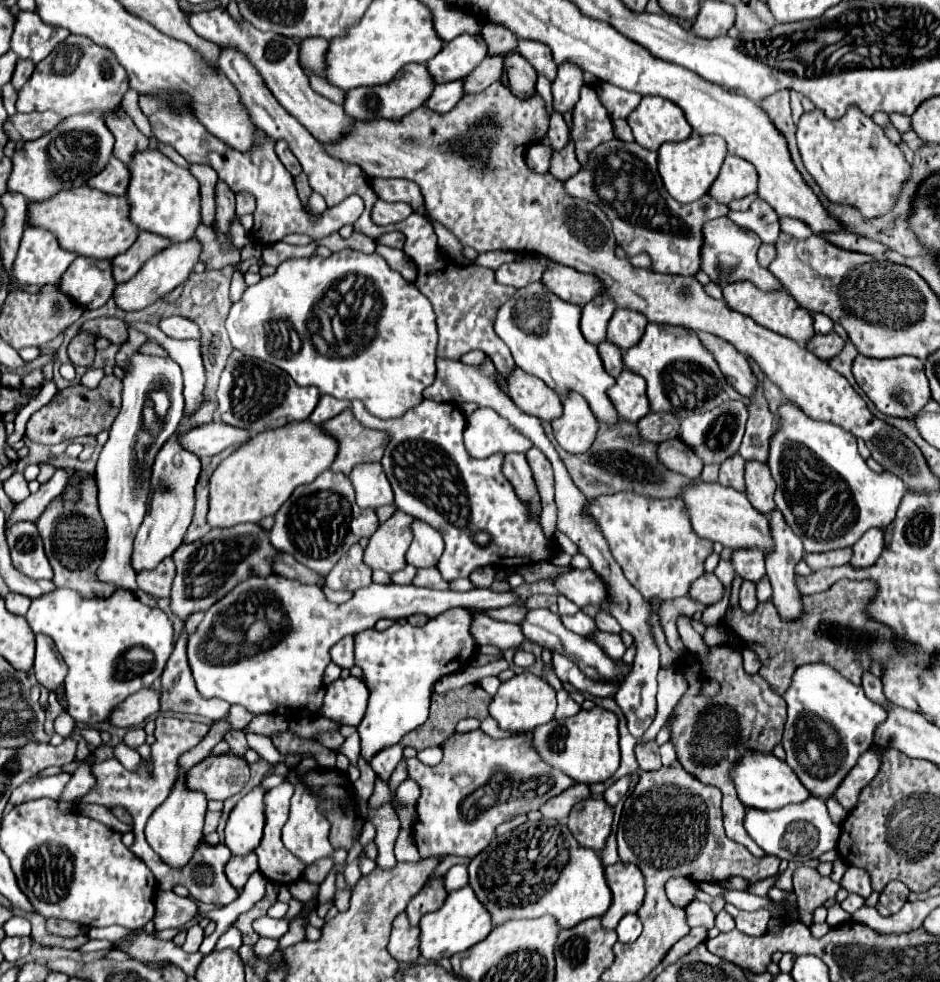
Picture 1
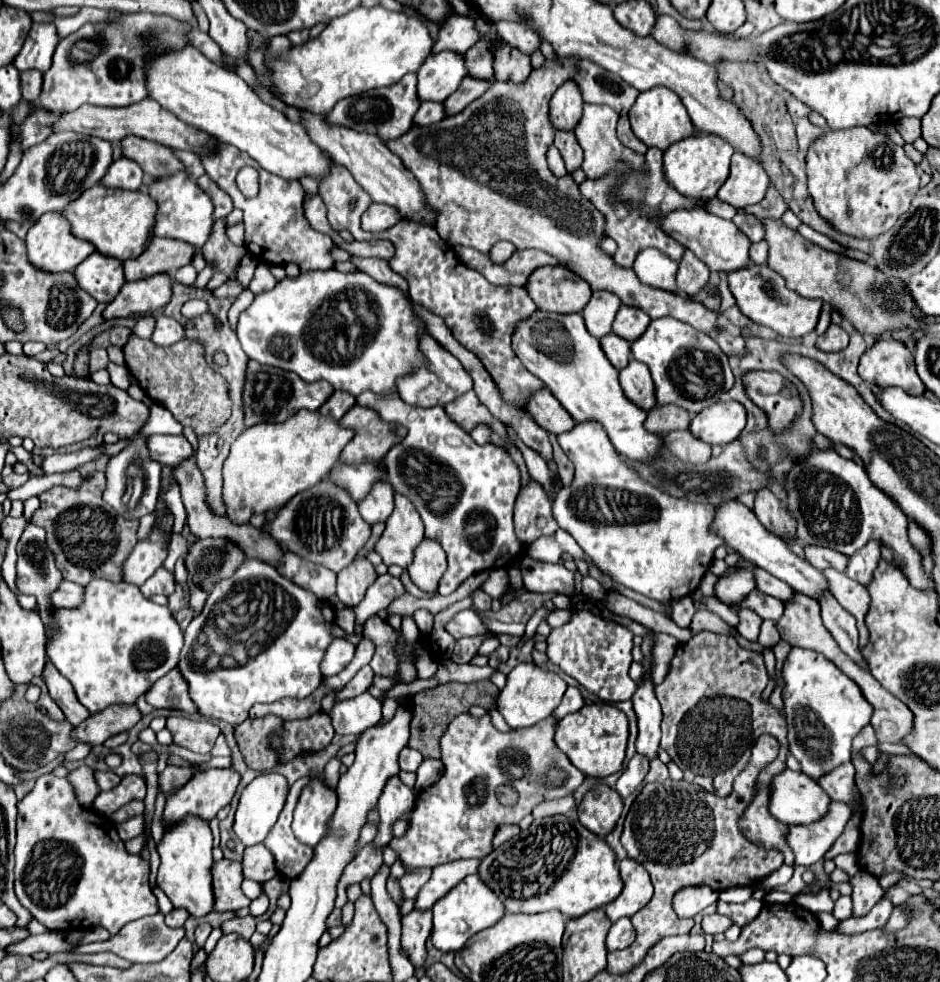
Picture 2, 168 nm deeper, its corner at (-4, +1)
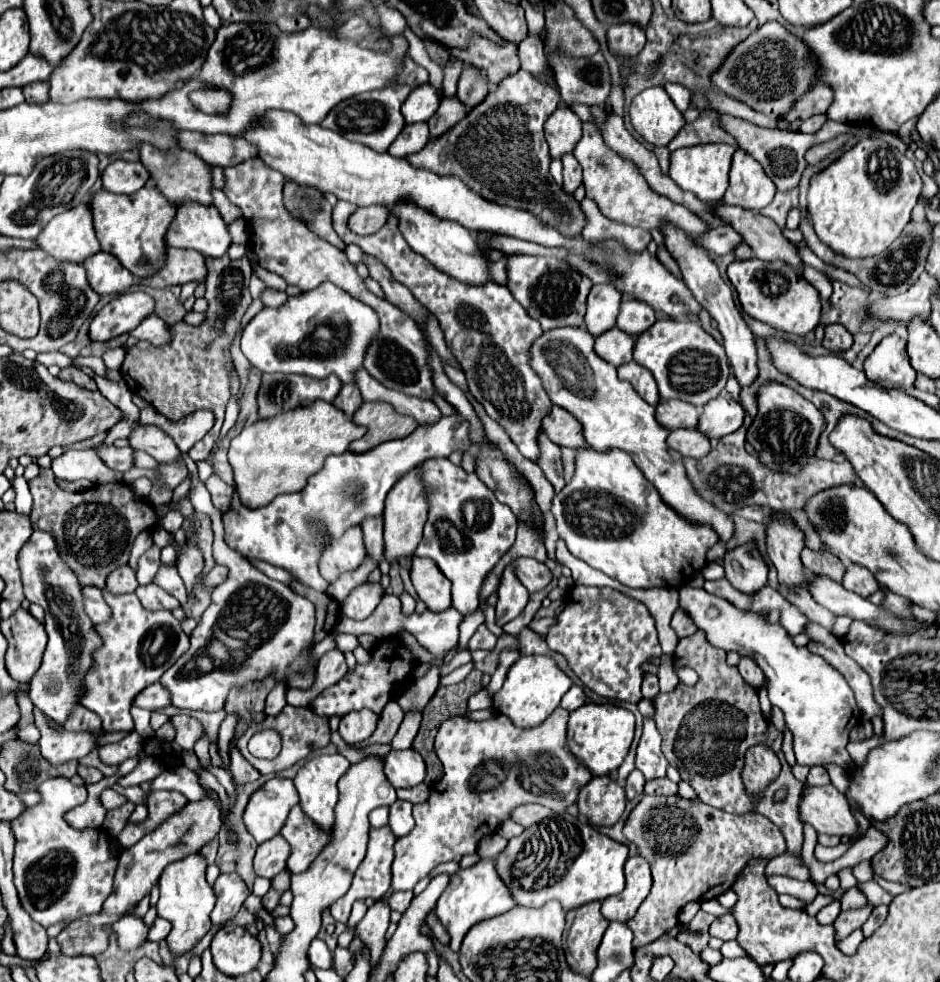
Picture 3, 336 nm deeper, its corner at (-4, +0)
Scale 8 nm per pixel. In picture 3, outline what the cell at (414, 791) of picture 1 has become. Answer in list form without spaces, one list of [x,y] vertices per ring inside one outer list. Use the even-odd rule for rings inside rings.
[[[381,900],[375,902],[363,920],[353,928],[353,936],[361,938],[371,948],[371,966],[375,966],[381,958],[381,952],[385,948],[385,932],[389,926],[389,906]]]

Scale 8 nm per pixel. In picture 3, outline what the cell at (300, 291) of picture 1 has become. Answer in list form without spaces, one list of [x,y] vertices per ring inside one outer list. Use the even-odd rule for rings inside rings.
[[[327,282],[297,298],[289,298],[281,308],[261,310],[243,330],[241,352],[259,372],[307,374],[313,378],[337,374],[347,384],[355,382],[355,370],[363,368],[363,348],[375,336],[377,324],[375,310]]]

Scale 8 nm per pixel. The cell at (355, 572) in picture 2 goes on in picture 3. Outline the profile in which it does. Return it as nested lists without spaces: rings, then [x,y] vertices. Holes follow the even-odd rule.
[[[361,584],[357,586],[349,598],[343,602],[343,612],[345,616],[349,616],[351,620],[365,620],[379,604],[383,596],[383,590],[381,590],[381,584]]]

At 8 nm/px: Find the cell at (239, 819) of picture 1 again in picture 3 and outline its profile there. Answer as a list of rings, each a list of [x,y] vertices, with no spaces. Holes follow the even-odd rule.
[[[271,778],[249,800],[245,808],[245,824],[253,838],[261,844],[277,836],[291,812],[299,804],[299,794],[289,778]]]

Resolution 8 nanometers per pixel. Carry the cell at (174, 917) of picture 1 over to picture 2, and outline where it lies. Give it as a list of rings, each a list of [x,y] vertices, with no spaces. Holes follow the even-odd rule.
[[[173,909],[173,911],[165,917],[165,923],[167,923],[169,927],[183,927],[187,919],[189,919],[187,909]]]

